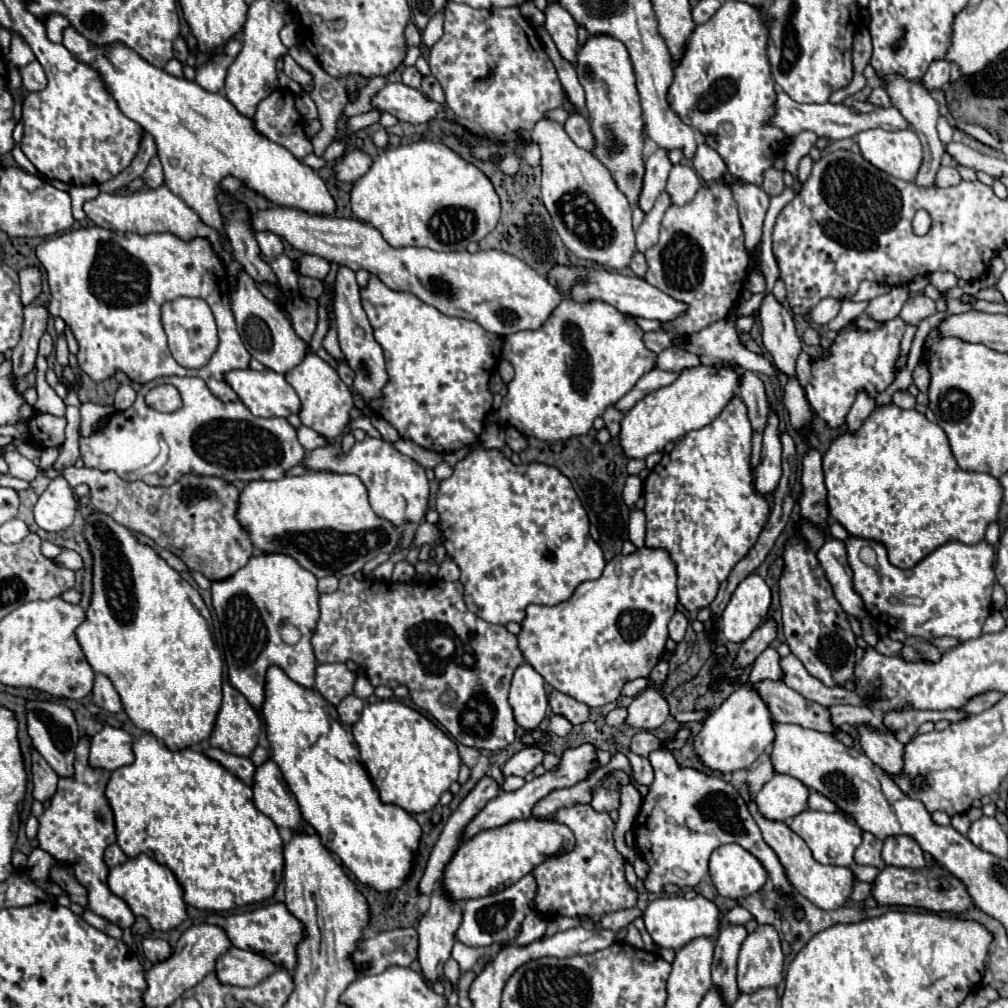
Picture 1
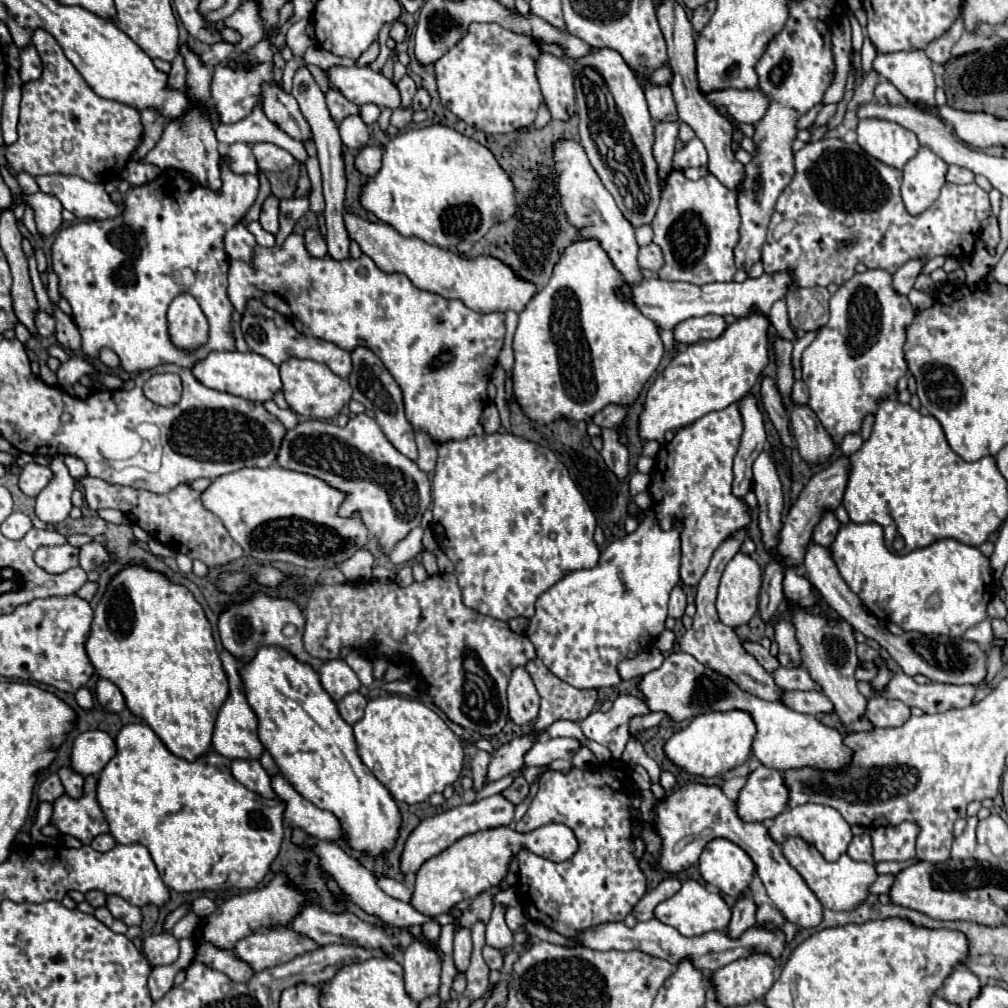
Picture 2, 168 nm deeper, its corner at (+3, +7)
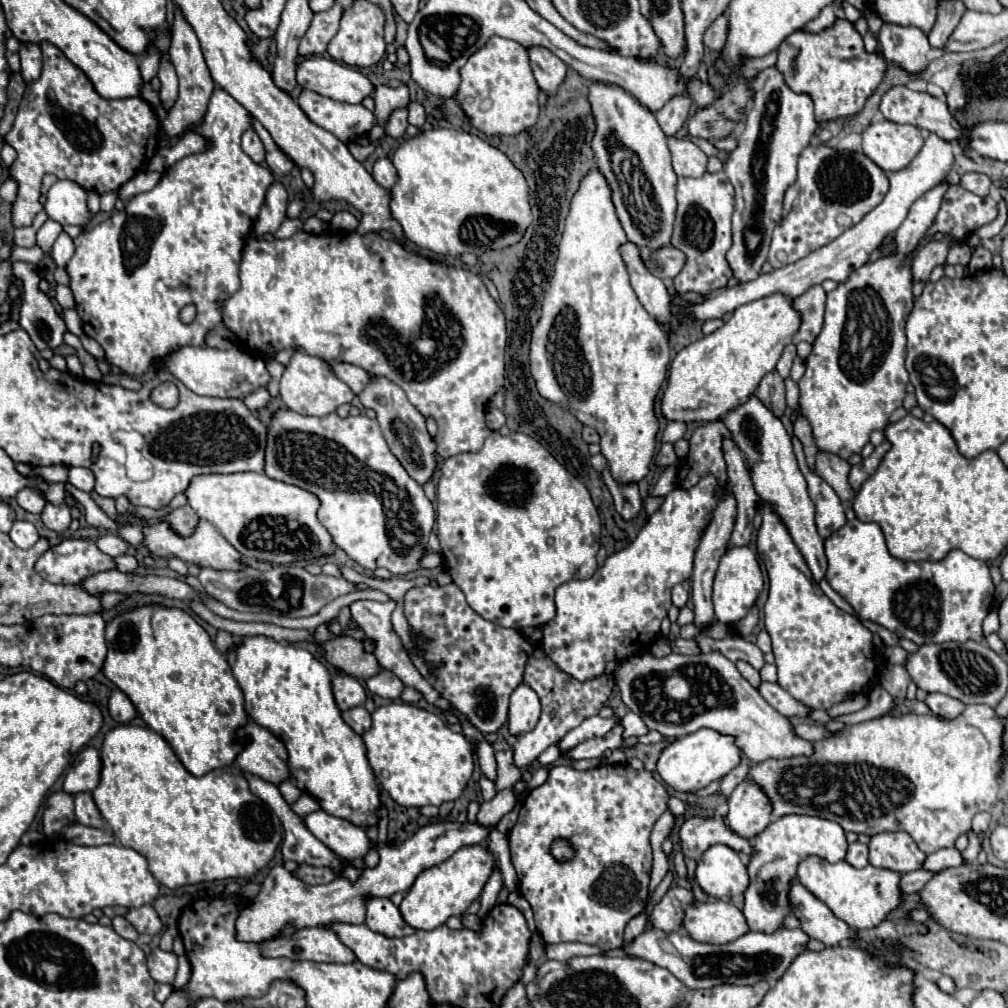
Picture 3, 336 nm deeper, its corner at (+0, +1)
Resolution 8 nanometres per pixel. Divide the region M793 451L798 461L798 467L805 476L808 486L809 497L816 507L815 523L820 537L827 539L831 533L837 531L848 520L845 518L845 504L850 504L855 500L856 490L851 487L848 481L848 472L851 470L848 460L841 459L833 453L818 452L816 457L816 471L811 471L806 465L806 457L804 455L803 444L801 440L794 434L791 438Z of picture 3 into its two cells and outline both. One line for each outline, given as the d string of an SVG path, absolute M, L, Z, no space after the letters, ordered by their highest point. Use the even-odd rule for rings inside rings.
M794 434L791 438L793 451L798 461L798 467L805 476L809 497L816 507L815 523L820 537L827 539L831 533L837 531L848 520L845 518L845 503L841 502L835 490L824 479L816 475L806 465L803 444Z
M818 452L815 474L824 479L835 490L841 502L850 504L855 500L856 490L848 481L851 466L848 460L841 459L833 453Z

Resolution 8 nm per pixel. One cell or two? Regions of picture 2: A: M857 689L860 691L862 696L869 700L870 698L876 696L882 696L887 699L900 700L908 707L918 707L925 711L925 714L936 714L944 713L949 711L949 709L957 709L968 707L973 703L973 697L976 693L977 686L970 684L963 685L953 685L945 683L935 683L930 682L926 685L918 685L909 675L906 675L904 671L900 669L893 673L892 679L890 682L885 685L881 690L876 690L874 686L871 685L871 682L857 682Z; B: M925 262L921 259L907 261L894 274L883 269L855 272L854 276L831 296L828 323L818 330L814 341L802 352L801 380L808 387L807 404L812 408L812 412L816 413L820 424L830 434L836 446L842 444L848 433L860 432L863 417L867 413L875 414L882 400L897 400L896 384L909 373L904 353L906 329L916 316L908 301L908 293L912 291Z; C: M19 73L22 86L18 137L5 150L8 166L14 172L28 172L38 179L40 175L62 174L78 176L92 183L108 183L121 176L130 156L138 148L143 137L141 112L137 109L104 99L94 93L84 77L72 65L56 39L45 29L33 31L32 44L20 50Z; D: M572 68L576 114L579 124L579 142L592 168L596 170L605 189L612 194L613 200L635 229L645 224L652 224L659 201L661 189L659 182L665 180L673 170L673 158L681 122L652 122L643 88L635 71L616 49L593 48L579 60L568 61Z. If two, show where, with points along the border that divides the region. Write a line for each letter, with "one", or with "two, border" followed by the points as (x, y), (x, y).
A: one
B: two, border (892, 274), (890, 286), (899, 294), (907, 296)
C: two, border (33, 43), (41, 61), (41, 72), (40, 76), (35, 80), (23, 83)
D: two, border (655, 124), (651, 153), (656, 164), (657, 177), (660, 180)

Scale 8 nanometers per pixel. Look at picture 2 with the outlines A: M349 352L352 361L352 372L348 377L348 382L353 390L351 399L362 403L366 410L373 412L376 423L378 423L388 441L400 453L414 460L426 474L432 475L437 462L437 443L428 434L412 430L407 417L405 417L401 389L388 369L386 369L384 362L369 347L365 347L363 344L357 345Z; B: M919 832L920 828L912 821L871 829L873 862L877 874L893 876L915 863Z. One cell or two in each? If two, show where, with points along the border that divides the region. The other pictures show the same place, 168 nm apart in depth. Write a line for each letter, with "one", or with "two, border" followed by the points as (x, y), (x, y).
A: two, border (415, 432), (414, 441), (418, 454), (415, 461)
B: two, border (914, 860), (878, 861), (875, 863)

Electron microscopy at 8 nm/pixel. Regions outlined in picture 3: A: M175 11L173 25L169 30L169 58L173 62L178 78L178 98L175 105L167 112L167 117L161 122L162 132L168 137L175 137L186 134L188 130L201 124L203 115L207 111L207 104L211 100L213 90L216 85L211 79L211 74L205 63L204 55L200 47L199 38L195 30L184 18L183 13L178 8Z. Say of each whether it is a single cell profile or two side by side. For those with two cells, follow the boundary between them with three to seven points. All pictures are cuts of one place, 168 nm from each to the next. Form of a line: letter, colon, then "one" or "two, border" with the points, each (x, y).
A: one

